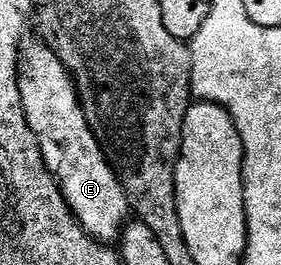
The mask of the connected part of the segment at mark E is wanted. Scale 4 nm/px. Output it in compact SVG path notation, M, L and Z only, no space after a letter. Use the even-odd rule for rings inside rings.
M27 42L20 52L18 88L22 94L22 108L26 114L26 120L36 137L38 148L42 150L42 159L58 183L71 213L77 217L78 224L93 239L107 245L113 244L131 218L130 202L122 183L118 180L117 173L107 161L102 147L96 141L96 137L88 125L82 103L78 100L78 90L74 87L74 78L68 73L68 69L60 61L60 57L56 57L56 53L52 53L52 49L46 43Z

